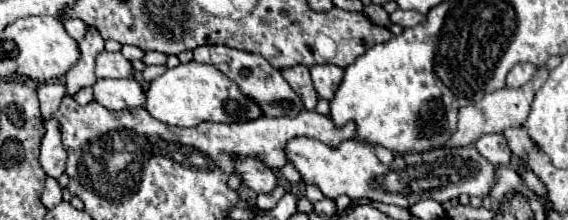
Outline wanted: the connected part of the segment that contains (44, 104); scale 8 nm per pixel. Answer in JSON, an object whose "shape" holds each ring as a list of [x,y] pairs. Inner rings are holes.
{"shape":[[[44,83],[38,87],[38,99],[40,99],[40,111],[44,119],[50,119],[62,97],[66,95],[66,87],[62,83]]]}

